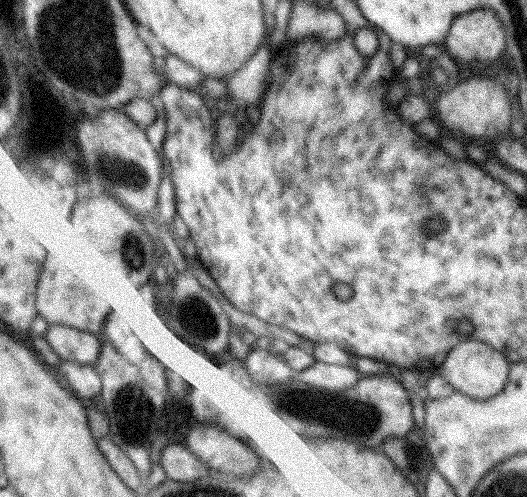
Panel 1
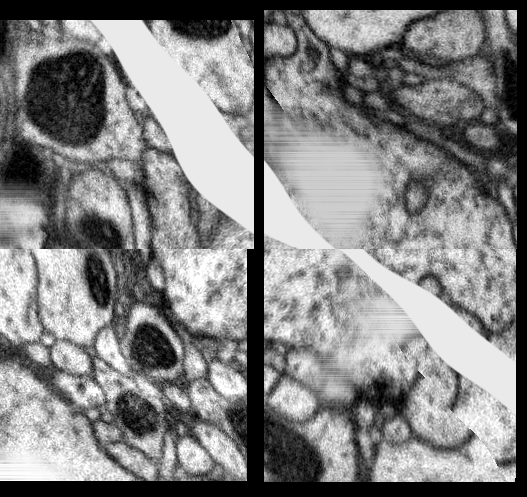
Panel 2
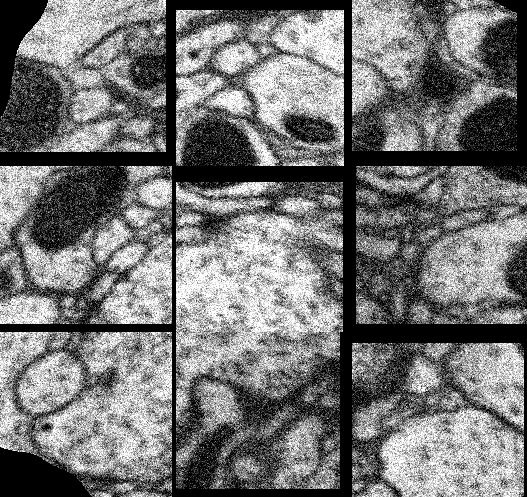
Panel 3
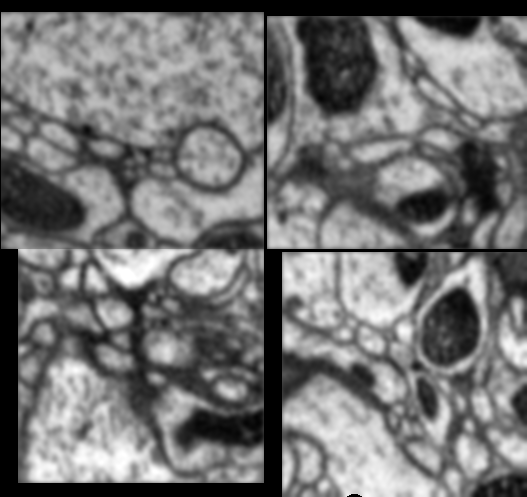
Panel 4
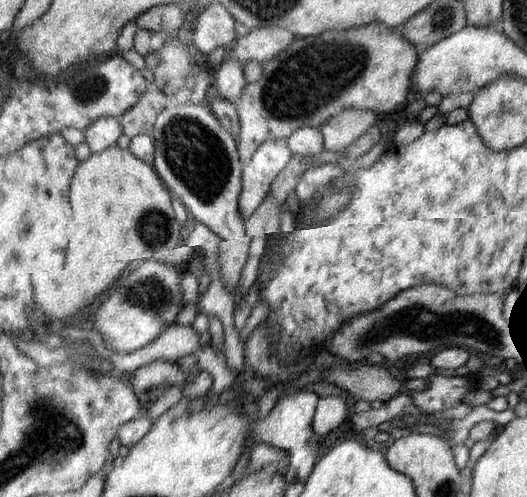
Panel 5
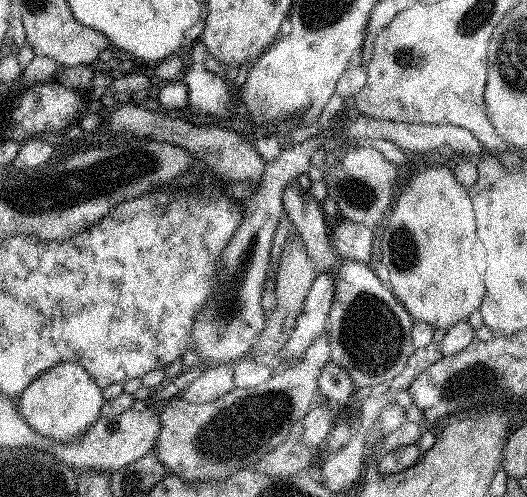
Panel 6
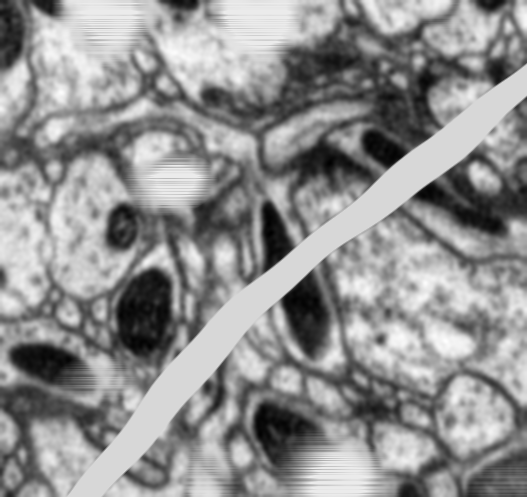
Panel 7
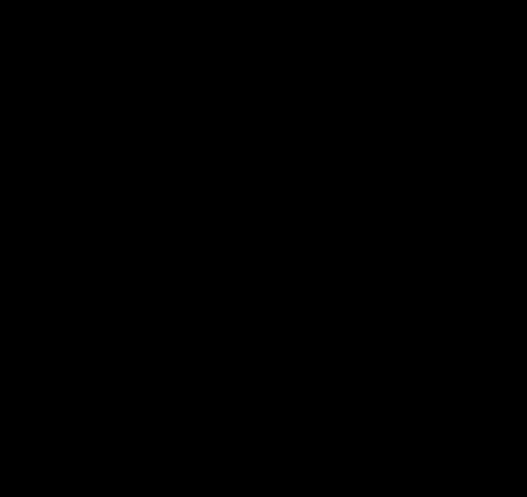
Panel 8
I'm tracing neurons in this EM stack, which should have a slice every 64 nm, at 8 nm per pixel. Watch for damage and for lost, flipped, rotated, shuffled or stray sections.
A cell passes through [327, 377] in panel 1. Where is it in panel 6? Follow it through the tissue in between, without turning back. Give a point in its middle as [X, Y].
[216, 383]

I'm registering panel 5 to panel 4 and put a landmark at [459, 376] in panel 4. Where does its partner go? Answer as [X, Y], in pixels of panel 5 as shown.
[208, 110]

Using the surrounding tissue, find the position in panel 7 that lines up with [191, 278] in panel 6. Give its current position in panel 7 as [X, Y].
[338, 270]

